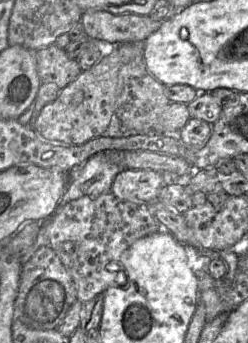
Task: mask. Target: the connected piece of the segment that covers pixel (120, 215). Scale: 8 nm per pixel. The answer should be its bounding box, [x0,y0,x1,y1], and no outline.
[36,191,163,303]

